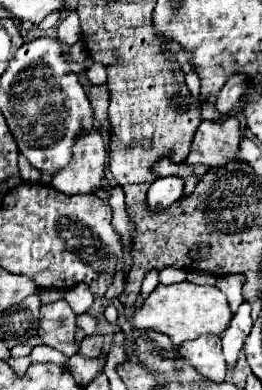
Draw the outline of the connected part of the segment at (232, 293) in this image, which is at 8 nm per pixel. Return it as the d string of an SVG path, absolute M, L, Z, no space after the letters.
M228 275L228 277L218 277L216 281L216 287L228 297L228 305L230 305L230 311L234 313L238 309L238 305L244 301L242 297L242 283L244 283L244 277L242 275Z

